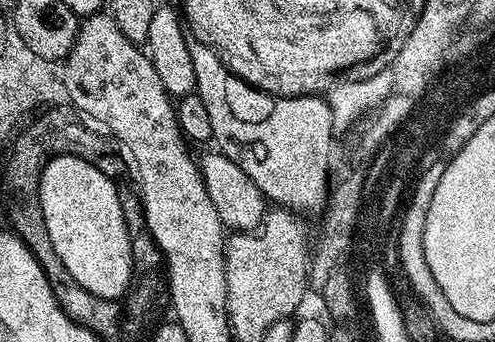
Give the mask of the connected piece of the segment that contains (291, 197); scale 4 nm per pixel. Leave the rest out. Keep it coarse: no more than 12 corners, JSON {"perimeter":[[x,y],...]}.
{"perimeter":[[188,41],[213,141],[275,207],[328,201],[325,97],[283,98]]}

